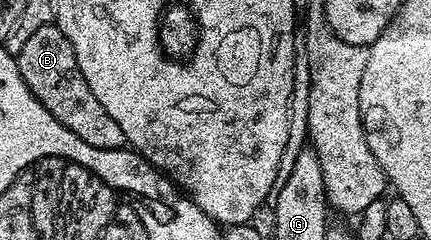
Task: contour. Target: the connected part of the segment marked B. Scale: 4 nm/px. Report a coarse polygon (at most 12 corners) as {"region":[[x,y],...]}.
{"region":[[57,24],[16,54],[28,91],[72,135],[121,149]]}

